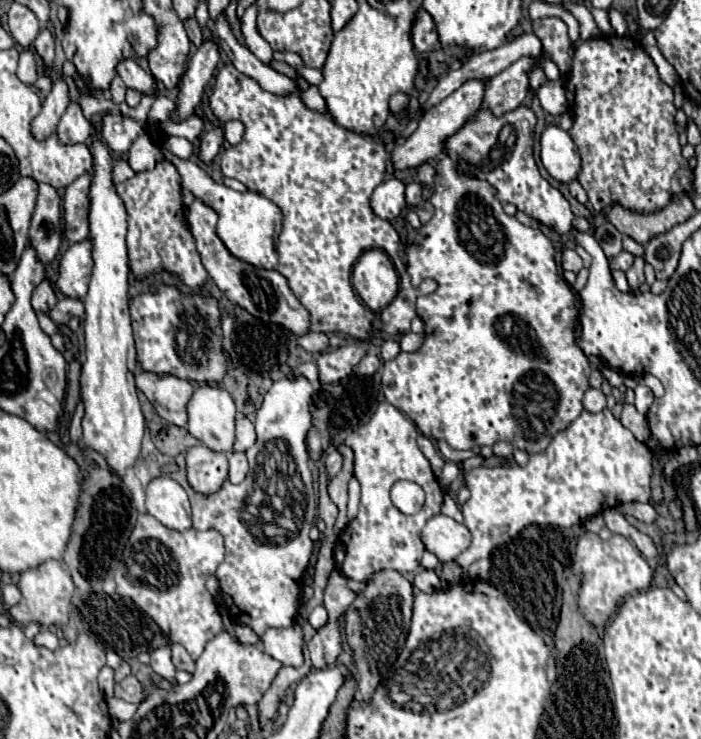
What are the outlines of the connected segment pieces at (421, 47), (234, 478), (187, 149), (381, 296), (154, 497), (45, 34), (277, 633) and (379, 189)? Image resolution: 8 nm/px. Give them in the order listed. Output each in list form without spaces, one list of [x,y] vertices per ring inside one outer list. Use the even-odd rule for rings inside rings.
[[[421,9],[421,11],[417,13],[417,19],[415,19],[415,23],[413,23],[411,37],[413,37],[415,49],[421,51],[421,53],[441,49],[439,33],[437,33],[435,21],[433,21],[433,17],[431,17],[425,9]]]
[[[245,453],[229,455],[229,481],[231,483],[241,483],[247,473],[249,473],[249,465],[247,465]]]
[[[166,135],[163,145],[165,145],[167,151],[177,155],[179,159],[189,159],[193,155],[193,143],[185,137]]]
[[[365,251],[357,259],[351,275],[353,288],[360,299],[374,312],[382,310],[397,295],[397,271],[385,251]]]
[[[155,477],[147,489],[145,509],[169,529],[185,531],[191,527],[191,505],[187,491],[171,477]]]
[[[41,27],[41,31],[39,31],[39,35],[37,35],[33,47],[35,47],[37,55],[43,59],[45,69],[49,69],[51,63],[53,63],[53,57],[55,57],[55,37],[53,37],[51,29]]]
[[[299,623],[287,629],[269,629],[261,641],[265,643],[267,655],[281,661],[283,665],[303,665],[303,629]]]
[[[399,179],[383,181],[371,193],[371,209],[381,219],[395,219],[405,209],[405,185]]]

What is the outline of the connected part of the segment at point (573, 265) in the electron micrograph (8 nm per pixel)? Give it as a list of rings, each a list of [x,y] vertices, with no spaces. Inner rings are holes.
[[[565,249],[565,251],[563,251],[561,267],[563,267],[565,271],[573,271],[573,273],[577,273],[577,271],[583,267],[583,261],[581,261],[581,257],[575,253],[575,249]]]

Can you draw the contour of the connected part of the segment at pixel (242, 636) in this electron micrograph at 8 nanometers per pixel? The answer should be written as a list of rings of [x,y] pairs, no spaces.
[[[235,625],[235,635],[237,635],[237,639],[239,639],[241,643],[253,645],[253,643],[259,641],[257,633],[255,633],[251,627],[247,627],[247,625]]]

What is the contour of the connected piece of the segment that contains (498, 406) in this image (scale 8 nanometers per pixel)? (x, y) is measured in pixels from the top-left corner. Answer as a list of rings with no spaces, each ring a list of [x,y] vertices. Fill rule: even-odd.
[[[441,157],[437,161],[439,167],[439,175],[437,175],[437,183],[435,183],[435,191],[431,195],[431,203],[435,207],[435,215],[431,217],[429,223],[425,223],[413,245],[407,251],[407,271],[413,279],[413,287],[419,287],[423,279],[435,279],[437,281],[437,289],[429,295],[421,295],[417,297],[417,315],[423,319],[425,323],[425,341],[423,345],[413,351],[413,353],[401,353],[391,361],[385,361],[383,365],[383,375],[381,375],[381,383],[383,383],[383,393],[385,399],[397,407],[399,411],[403,411],[405,415],[409,415],[415,425],[419,427],[419,431],[425,437],[435,437],[435,439],[445,439],[451,447],[455,449],[481,449],[483,445],[495,445],[497,441],[507,441],[511,443],[515,449],[521,449],[529,455],[533,453],[543,453],[547,449],[547,445],[551,443],[551,439],[567,429],[583,411],[583,393],[589,389],[589,361],[583,355],[583,351],[575,345],[575,317],[577,317],[577,299],[575,293],[571,291],[571,287],[565,283],[565,279],[559,277],[557,273],[557,265],[555,265],[555,249],[553,243],[539,231],[539,229],[531,229],[521,225],[515,217],[509,217],[501,203],[495,197],[493,187],[489,187],[489,183],[479,181],[469,177],[463,169],[457,171],[457,167],[453,165],[453,161],[449,157]]]

